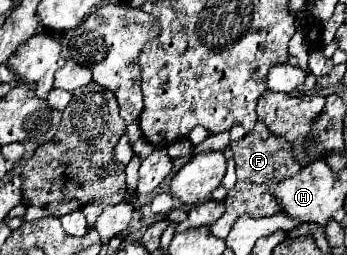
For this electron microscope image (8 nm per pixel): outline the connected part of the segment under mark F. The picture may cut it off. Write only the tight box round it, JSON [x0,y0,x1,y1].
[209,121,301,239]

